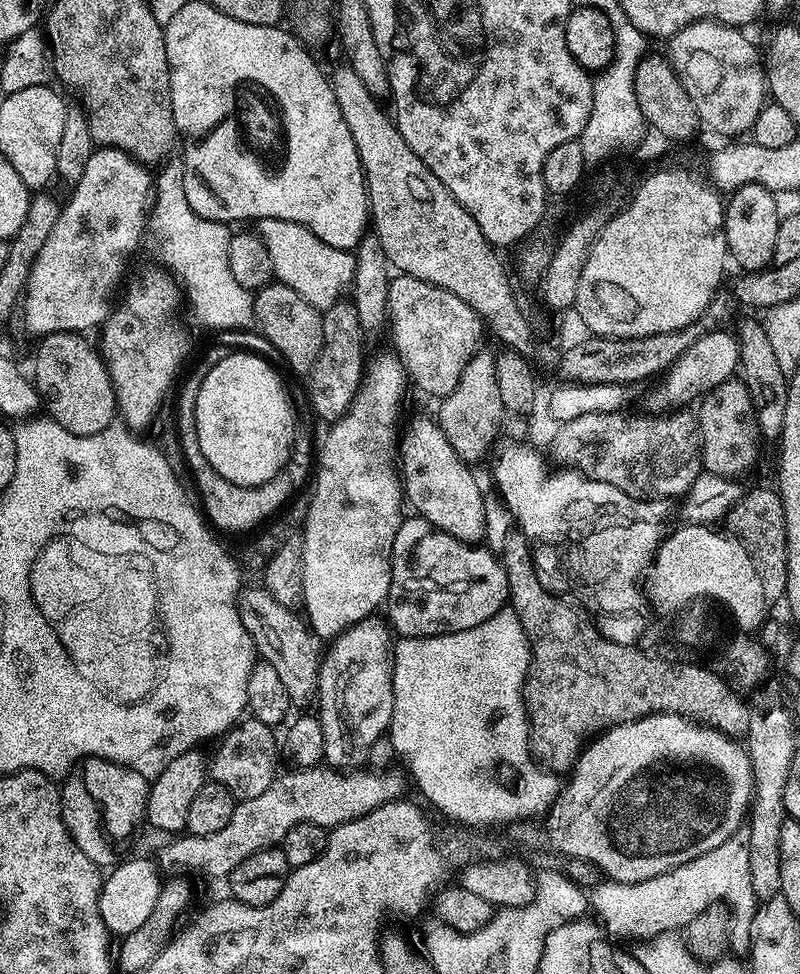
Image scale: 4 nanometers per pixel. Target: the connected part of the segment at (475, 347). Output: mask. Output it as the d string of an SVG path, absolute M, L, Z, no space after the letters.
M396 274L388 281L387 315L390 320L392 316L395 351L407 379L411 383L413 380L428 396L443 398L451 394L462 378L462 370L466 370L466 362L481 351L479 314L470 310L458 294L450 294L450 290L442 290L413 276Z

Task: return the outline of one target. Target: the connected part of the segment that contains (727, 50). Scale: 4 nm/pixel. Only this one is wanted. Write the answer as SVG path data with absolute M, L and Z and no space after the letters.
M699 20L686 26L681 32L676 32L667 41L668 53L666 59L676 71L676 77L682 82L686 94L700 115L701 125L705 129L717 132L724 138L736 138L739 132L747 133L754 126L761 108L766 103L766 73L762 63L761 53L743 36L739 27L730 24L719 24L716 20Z

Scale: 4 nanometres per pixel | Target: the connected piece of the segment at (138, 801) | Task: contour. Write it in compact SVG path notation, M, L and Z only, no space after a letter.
M90 756L80 761L68 773L60 788L60 813L64 824L72 836L72 841L94 862L101 870L111 869L129 855L132 848L132 839L140 828L140 823L145 823L148 815L148 790L150 781L142 774L130 770L112 760L102 760L99 756Z

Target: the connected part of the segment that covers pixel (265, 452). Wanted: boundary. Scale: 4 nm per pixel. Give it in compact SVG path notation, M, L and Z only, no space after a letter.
M229 351L202 378L196 399L194 434L206 462L238 486L270 482L288 464L298 425L280 376L252 352Z

